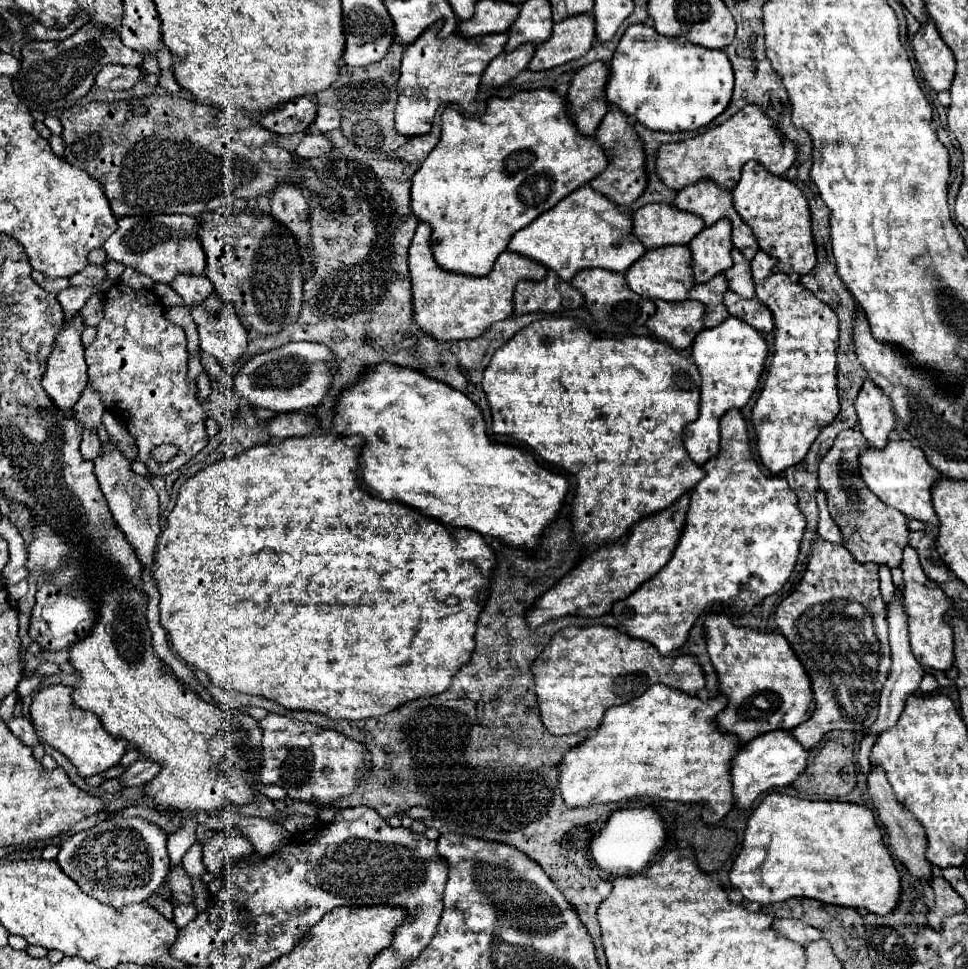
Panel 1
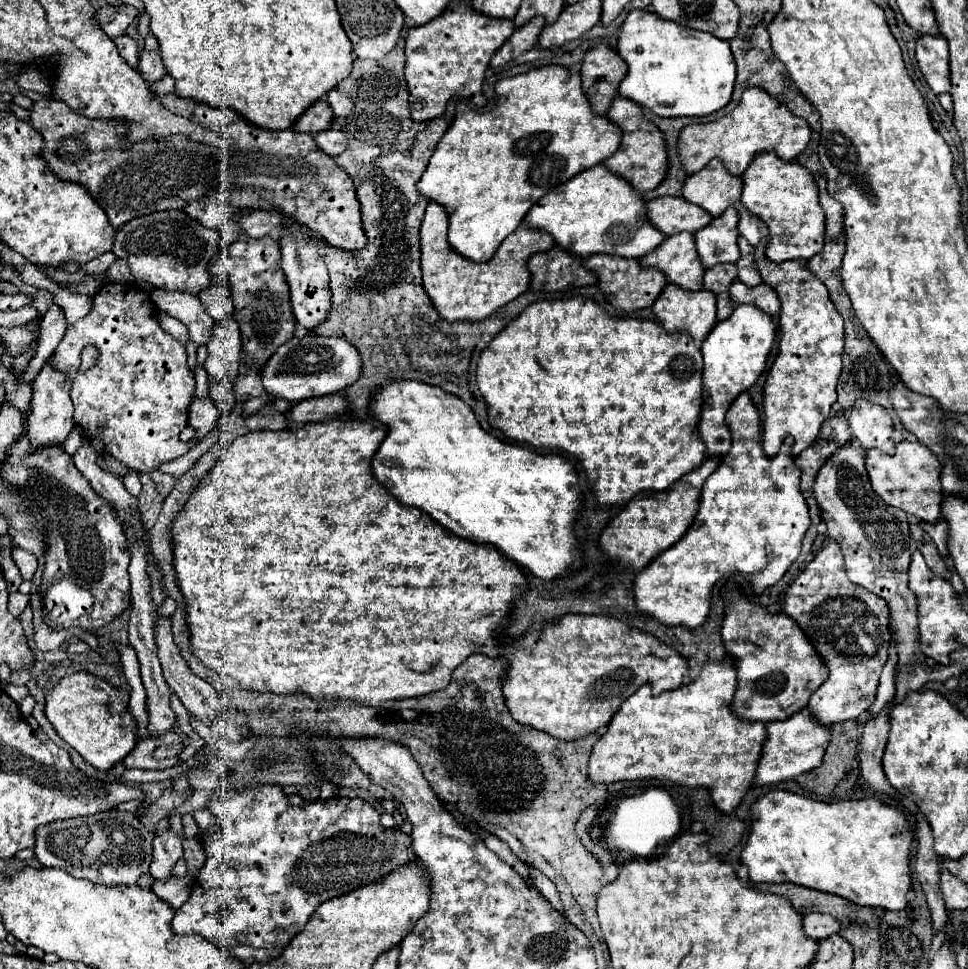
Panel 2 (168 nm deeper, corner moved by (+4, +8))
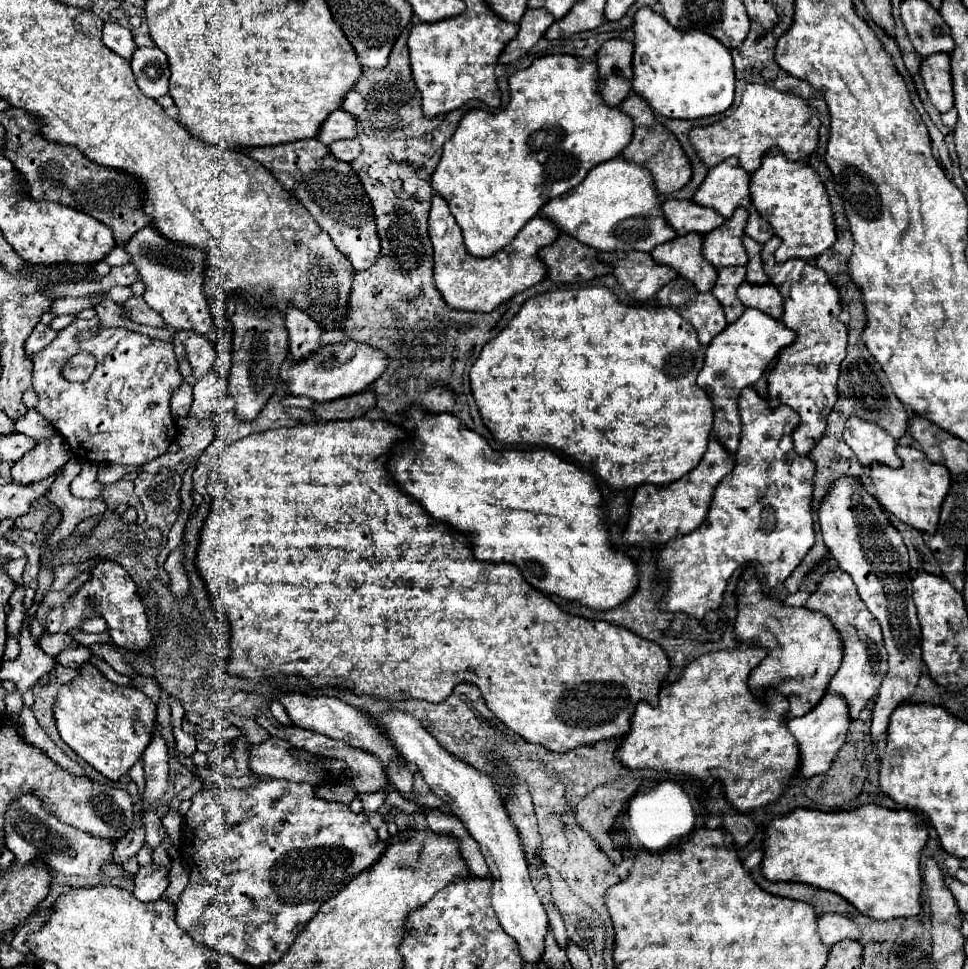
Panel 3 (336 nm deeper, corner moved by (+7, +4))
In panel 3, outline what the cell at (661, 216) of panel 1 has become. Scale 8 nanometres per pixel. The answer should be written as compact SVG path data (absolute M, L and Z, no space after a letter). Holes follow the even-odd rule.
M666 199L662 203L662 213L666 223L678 233L678 235L686 235L686 233L710 233L712 229L720 227L724 223L724 219L708 209L708 207L700 207L694 201L680 201L680 199Z

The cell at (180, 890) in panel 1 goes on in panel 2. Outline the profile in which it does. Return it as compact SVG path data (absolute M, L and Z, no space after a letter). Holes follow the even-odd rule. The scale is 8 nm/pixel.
M167 829L153 839L153 861L151 861L151 875L155 879L167 879L171 877L171 867L177 863L177 859L183 857L181 837Z

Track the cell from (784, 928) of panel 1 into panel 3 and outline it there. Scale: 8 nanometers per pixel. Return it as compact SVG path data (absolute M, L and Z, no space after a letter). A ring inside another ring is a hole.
M822 915L818 917L818 935L824 945L834 945L842 939L860 939L860 931L850 917L844 915Z

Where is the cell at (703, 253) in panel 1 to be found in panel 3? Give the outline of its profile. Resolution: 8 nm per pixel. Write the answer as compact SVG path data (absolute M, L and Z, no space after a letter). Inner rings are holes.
M736 209L734 215L724 221L722 227L710 231L708 235L702 235L704 241L702 253L710 265L720 269L720 267L748 263L748 255L742 245L742 233L746 221L748 221L748 213L744 209Z

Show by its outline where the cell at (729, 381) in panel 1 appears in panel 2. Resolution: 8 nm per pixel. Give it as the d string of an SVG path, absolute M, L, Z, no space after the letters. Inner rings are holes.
M737 305L733 315L719 321L701 345L703 353L703 411L699 421L699 435L707 445L709 455L727 455L731 449L731 431L725 425L725 413L733 399L747 391L763 373L771 353L777 323L765 311L753 305Z

